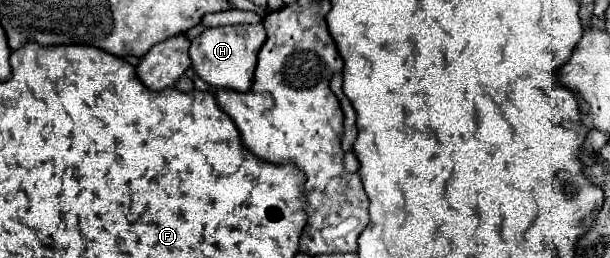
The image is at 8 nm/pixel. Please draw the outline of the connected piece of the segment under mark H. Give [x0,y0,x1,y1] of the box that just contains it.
[189,24,265,92]

